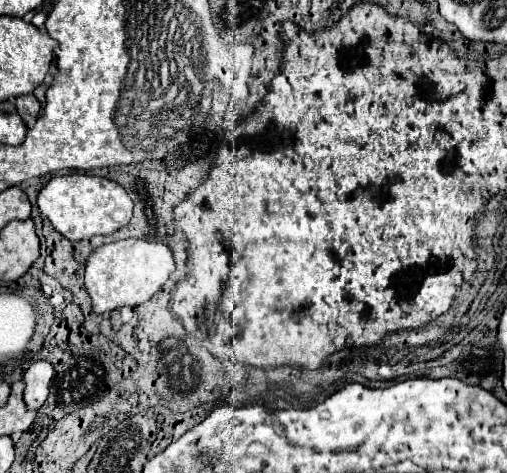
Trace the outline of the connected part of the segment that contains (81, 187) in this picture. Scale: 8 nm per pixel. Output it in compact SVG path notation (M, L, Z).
M67 174L51 178L39 192L37 204L41 216L45 216L59 234L73 242L97 234L111 234L123 228L131 220L133 210L131 198L117 182L89 174Z

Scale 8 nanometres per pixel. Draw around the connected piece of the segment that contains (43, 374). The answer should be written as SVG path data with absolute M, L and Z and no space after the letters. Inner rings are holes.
M37 360L23 374L25 390L23 400L29 410L39 410L49 394L49 382L53 378L53 366L47 360Z

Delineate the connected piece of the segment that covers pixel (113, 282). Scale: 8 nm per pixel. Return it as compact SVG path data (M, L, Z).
M119 240L105 244L91 252L85 266L85 288L91 296L93 312L105 314L113 310L121 310L123 306L139 306L147 302L173 274L175 262L171 248L165 244L155 244L147 240Z

